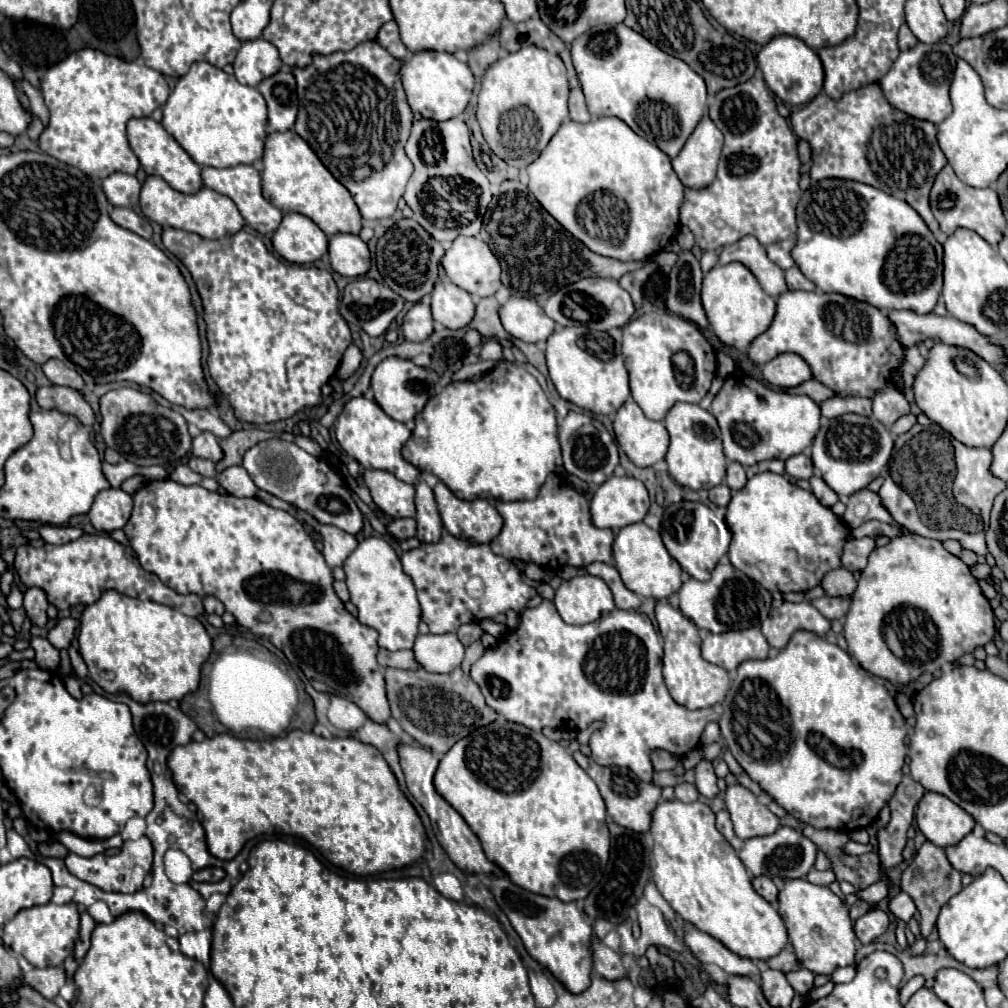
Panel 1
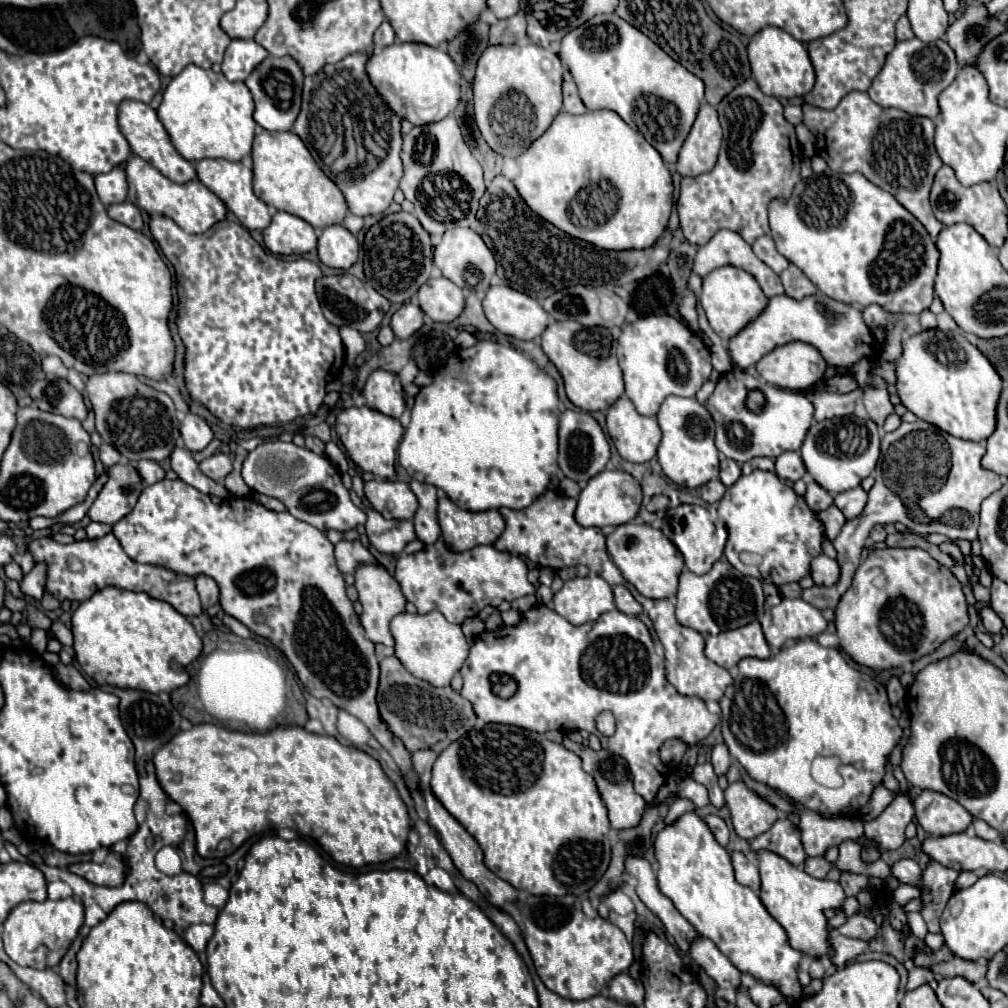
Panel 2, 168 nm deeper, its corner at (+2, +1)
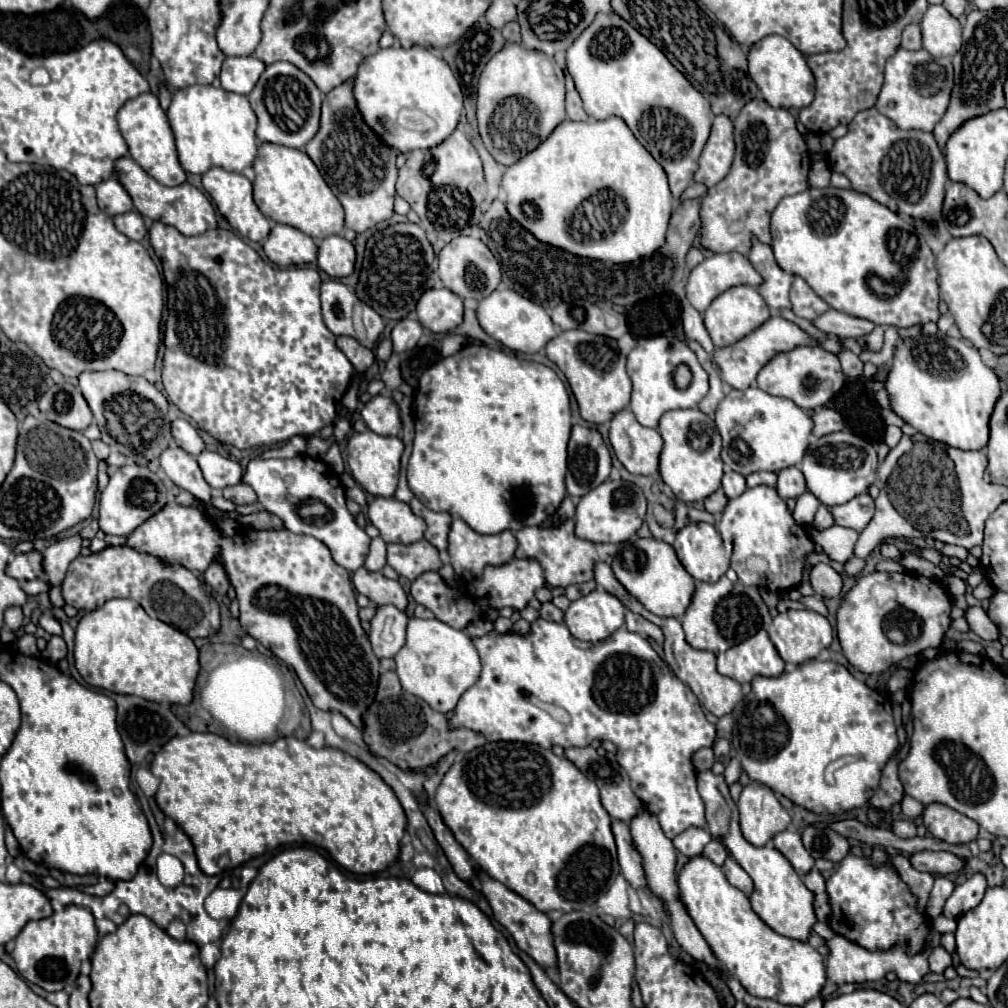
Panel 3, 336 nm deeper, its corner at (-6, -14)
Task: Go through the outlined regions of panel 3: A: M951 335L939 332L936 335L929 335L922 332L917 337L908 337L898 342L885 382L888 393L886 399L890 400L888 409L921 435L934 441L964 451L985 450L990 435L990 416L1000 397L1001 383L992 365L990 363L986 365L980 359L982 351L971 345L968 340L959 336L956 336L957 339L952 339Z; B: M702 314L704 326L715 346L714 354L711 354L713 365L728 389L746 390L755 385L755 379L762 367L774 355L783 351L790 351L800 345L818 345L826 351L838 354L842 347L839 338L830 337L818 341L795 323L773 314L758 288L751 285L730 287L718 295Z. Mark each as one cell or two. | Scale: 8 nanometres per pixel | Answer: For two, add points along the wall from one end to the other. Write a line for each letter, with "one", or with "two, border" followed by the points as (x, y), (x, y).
A: one
B: two, border (772, 313), (756, 328), (735, 342), (715, 348)

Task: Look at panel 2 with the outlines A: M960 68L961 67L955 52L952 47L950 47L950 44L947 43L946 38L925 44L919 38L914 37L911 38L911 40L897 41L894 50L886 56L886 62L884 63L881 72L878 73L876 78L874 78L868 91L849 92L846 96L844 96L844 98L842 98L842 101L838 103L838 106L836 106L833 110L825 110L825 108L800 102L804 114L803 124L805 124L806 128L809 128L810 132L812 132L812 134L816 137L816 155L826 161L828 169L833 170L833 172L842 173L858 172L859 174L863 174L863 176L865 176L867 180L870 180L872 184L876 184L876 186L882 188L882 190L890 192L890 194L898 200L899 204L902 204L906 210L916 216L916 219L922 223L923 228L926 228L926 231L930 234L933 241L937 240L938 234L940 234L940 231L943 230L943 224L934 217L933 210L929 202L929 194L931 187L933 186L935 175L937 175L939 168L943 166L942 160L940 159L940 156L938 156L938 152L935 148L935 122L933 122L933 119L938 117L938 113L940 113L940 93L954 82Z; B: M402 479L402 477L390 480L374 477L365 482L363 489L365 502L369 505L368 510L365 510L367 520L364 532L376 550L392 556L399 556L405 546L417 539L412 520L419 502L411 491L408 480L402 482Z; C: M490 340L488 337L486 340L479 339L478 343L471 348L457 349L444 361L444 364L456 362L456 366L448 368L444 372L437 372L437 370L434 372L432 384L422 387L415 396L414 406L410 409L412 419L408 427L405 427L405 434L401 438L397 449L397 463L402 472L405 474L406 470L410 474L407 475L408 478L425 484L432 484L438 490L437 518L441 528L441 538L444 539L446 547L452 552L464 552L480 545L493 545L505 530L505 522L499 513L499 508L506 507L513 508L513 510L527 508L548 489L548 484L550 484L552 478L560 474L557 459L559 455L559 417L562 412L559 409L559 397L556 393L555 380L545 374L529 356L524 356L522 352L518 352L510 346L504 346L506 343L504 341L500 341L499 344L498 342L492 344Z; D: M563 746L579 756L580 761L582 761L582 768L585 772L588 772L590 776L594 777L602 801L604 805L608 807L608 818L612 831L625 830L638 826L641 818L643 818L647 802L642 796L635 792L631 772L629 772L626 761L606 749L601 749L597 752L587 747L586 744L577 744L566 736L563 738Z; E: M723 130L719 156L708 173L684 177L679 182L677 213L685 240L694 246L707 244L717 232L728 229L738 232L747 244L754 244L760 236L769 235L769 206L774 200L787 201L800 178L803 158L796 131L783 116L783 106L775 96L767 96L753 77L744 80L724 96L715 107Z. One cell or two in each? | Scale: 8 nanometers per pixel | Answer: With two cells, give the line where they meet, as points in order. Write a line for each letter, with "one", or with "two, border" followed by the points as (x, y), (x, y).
A: two, border (867, 91), (866, 93), (880, 105), (897, 107), (912, 115), (921, 115), (932, 119)
B: two, border (369, 506), (379, 511), (385, 517), (409, 519), (411, 521)
C: two, border (438, 491), (442, 490), (463, 509), (471, 511), (491, 508), (498, 509)
D: one
E: one

